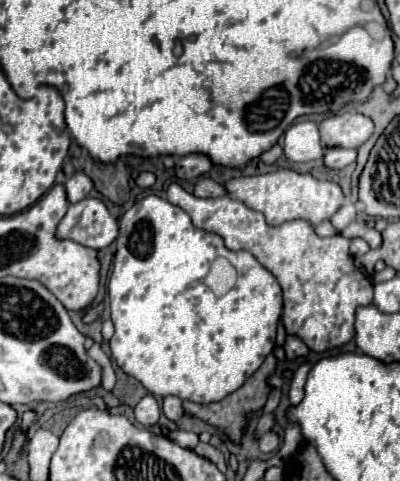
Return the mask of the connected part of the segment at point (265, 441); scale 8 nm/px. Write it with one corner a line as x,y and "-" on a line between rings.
266,432
260,440
260,450
262,452
266,452
266,454
270,454
270,452
274,452
278,446
280,446
280,442
278,442
278,436
274,434
274,432

